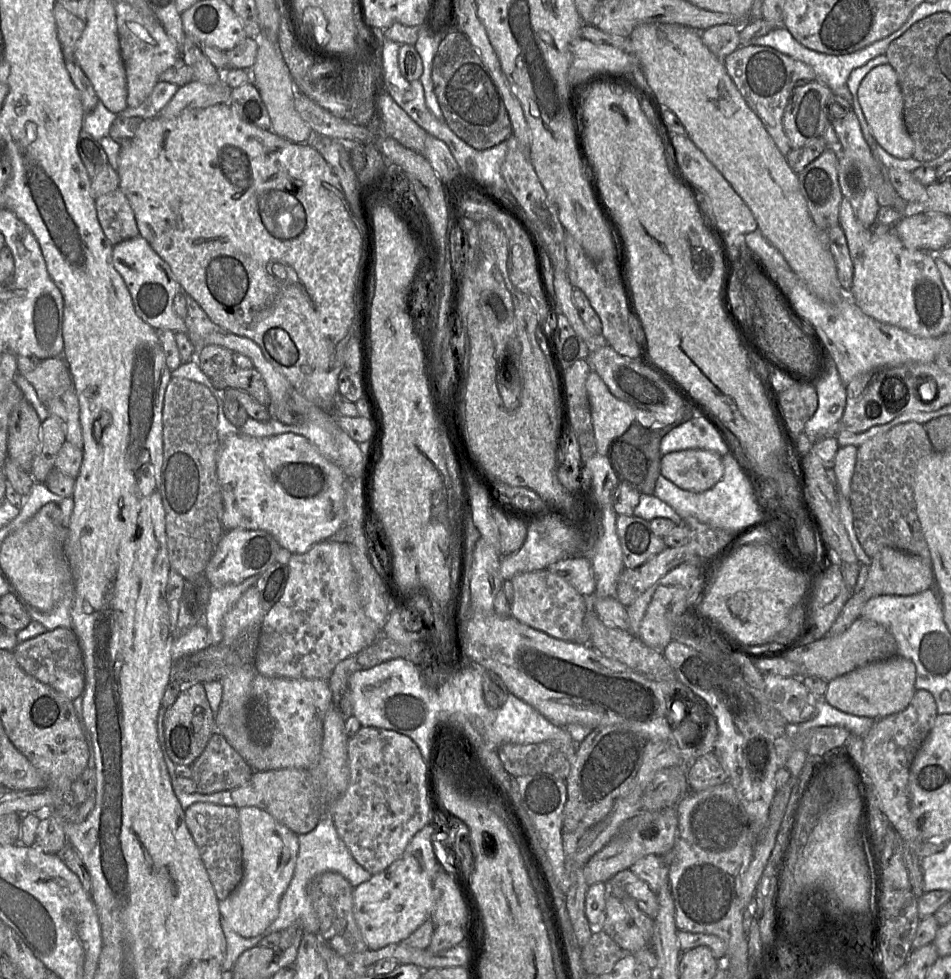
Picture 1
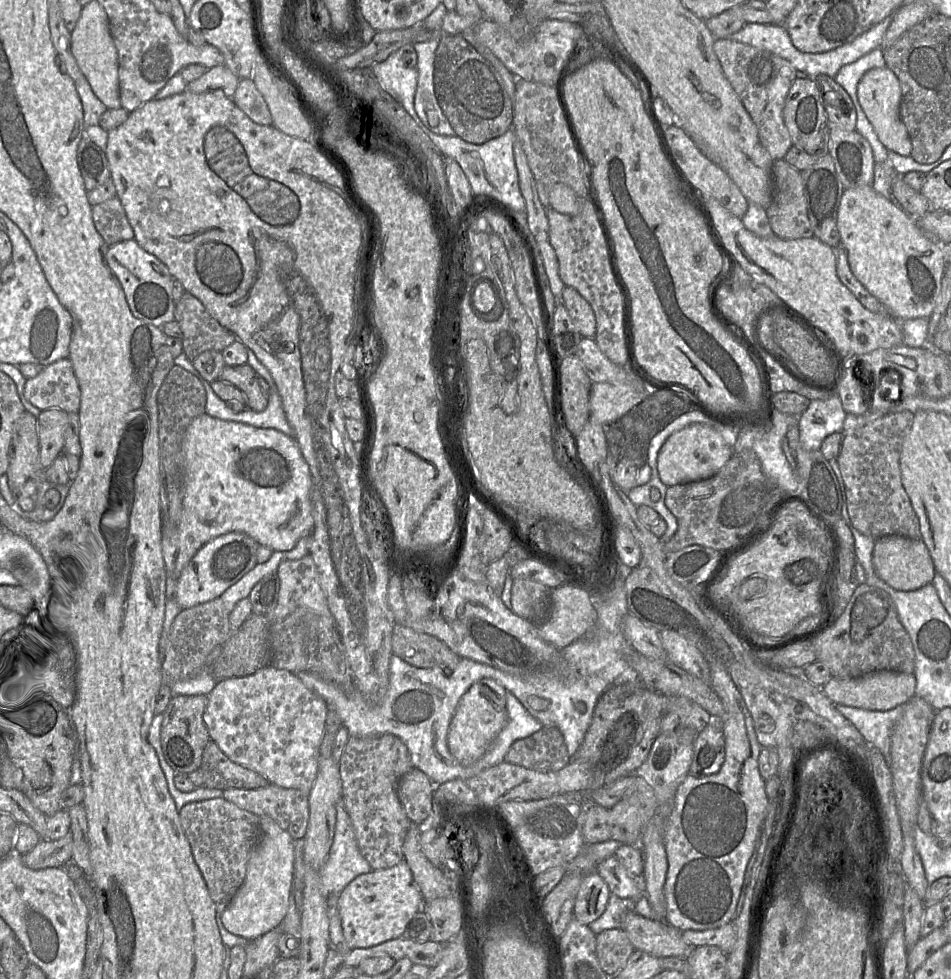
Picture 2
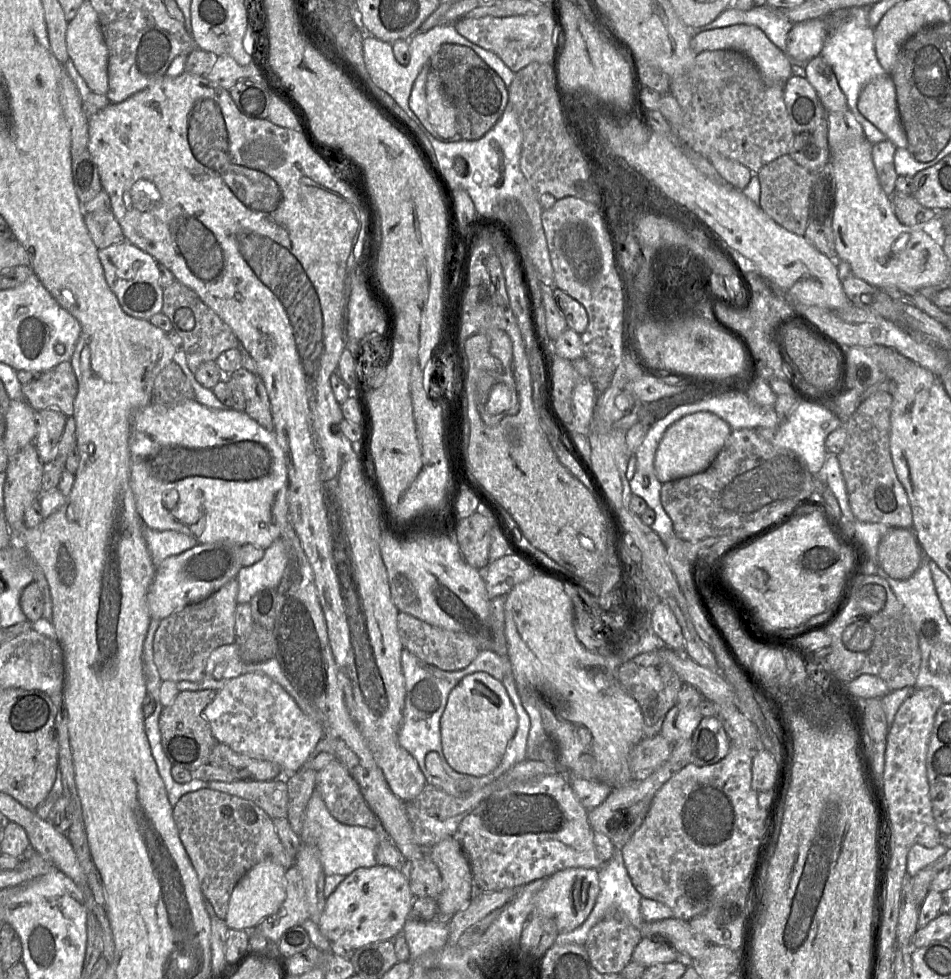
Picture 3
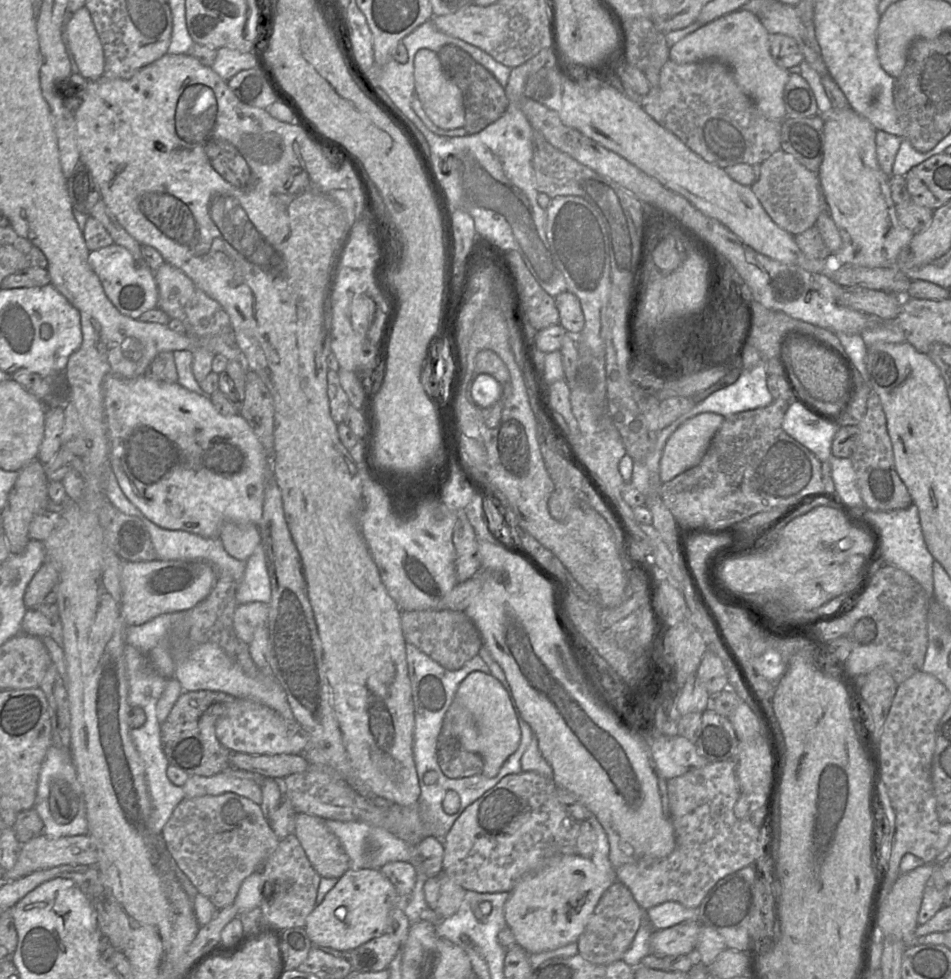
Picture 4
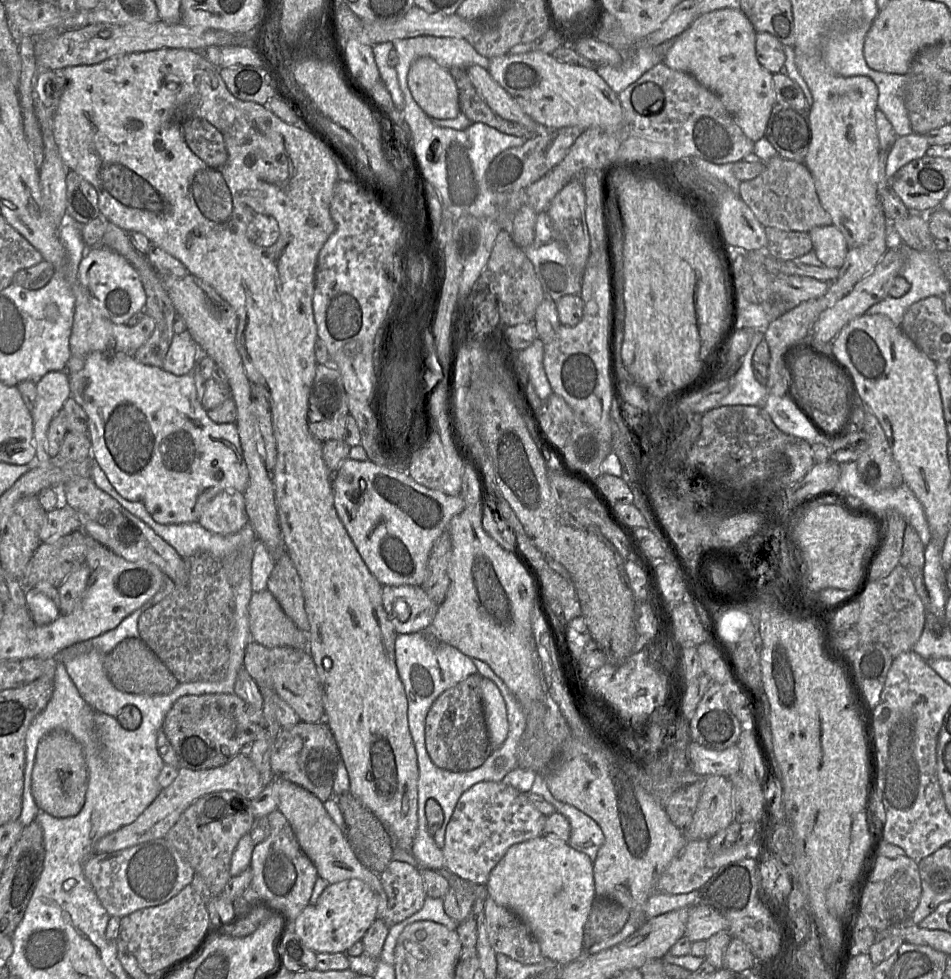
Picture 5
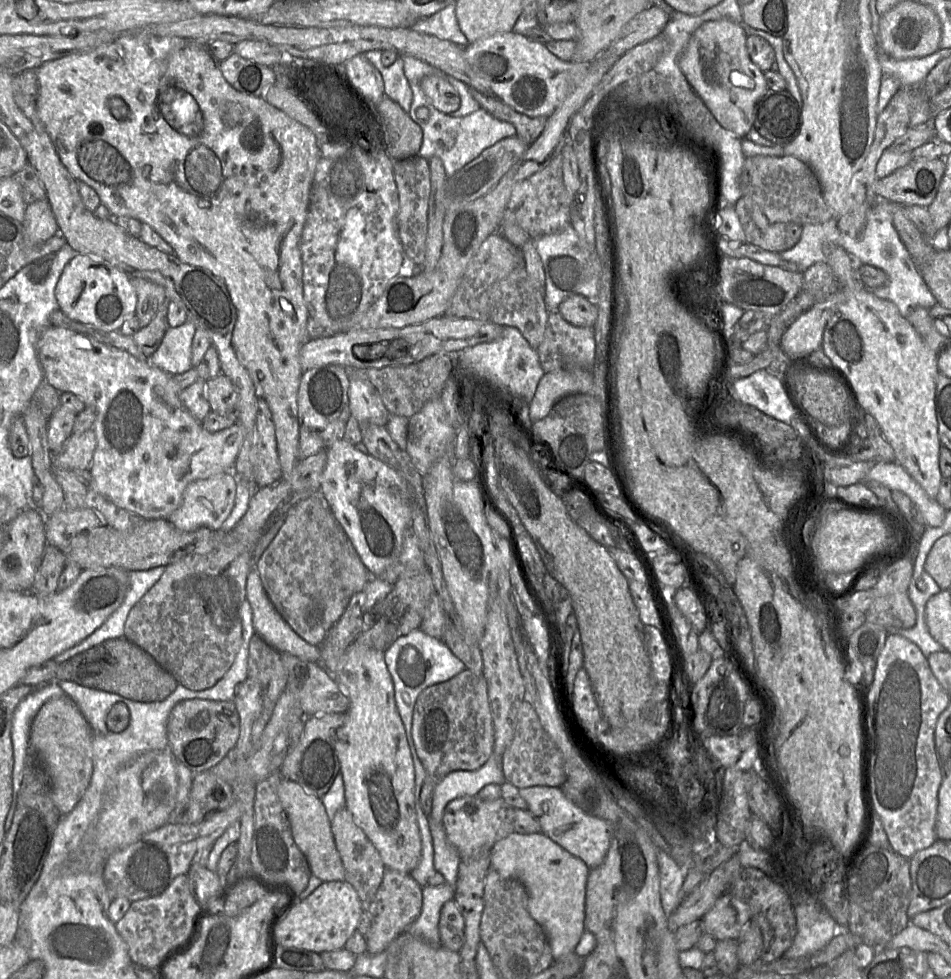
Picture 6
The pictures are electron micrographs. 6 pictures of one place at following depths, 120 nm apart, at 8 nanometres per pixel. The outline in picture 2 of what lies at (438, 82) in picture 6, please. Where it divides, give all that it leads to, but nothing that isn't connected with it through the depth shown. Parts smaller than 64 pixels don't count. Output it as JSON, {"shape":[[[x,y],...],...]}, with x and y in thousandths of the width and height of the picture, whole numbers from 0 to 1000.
{"shape":[[[454,37],[450,42],[433,45],[440,59],[435,110],[446,128],[455,136],[477,139],[478,135],[461,105],[456,90],[456,62],[464,40],[465,37]]]}

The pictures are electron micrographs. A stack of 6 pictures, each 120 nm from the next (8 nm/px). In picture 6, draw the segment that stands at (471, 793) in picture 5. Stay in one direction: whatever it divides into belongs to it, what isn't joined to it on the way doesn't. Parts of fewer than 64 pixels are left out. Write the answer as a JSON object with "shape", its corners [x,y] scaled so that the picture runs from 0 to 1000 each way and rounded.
{"shape":[[[502,812],[473,818],[467,828],[466,843],[472,859],[479,865],[484,878],[515,871],[519,862],[540,850],[538,826],[527,814],[509,817]]]}

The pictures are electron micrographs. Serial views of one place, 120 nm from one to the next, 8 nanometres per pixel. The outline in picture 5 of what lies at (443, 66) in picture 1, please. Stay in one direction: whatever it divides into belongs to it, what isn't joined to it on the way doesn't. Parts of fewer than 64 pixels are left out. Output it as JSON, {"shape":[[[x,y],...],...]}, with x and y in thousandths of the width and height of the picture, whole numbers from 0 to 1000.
{"shape":[[[473,69],[472,74],[483,93],[484,114],[488,115],[495,126],[509,126],[528,136],[551,140],[554,143],[566,139],[548,127],[521,115],[496,86],[491,69]]]}

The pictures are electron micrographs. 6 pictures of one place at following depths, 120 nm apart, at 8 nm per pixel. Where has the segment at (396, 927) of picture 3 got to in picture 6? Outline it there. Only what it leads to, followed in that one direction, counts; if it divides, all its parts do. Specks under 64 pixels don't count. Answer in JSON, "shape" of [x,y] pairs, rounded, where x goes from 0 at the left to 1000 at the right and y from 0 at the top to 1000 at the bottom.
{"shape":[[[363,900],[340,901],[312,924],[290,946],[291,965],[332,972],[353,971],[362,968],[364,961],[375,950],[383,923],[375,911]]]}

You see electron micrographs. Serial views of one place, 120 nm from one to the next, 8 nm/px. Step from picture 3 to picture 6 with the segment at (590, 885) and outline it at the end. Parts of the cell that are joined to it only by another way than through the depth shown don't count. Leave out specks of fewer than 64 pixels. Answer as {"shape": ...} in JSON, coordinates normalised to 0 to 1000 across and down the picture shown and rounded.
{"shape":[[[539,850],[515,869],[515,886],[530,898],[547,900],[554,911],[554,931],[572,951],[581,981],[605,972],[614,950],[615,911],[619,887],[571,851]]]}

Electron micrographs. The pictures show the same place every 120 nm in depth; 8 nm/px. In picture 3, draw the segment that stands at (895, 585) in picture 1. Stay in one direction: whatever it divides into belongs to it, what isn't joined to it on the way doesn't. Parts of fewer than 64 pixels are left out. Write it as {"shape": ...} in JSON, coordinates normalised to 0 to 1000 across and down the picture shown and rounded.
{"shape":[[[935,539],[924,554],[922,569],[937,590],[953,592],[966,580],[970,560],[959,540]]]}

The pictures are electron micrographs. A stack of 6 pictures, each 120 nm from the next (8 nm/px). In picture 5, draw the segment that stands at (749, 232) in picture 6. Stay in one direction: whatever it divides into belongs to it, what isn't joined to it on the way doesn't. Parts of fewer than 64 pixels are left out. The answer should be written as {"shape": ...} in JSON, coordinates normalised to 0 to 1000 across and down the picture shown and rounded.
{"shape":[[[808,231],[804,232],[804,239],[804,255],[815,264],[836,266],[855,255],[850,237],[823,236]]]}

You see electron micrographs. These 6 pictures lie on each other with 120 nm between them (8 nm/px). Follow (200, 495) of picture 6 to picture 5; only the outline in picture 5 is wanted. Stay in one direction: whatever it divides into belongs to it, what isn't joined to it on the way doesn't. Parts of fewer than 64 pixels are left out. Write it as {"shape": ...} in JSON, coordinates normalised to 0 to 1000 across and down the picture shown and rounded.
{"shape":[[[239,499],[224,508],[213,520],[208,535],[232,546],[243,546],[262,536],[256,504]]]}

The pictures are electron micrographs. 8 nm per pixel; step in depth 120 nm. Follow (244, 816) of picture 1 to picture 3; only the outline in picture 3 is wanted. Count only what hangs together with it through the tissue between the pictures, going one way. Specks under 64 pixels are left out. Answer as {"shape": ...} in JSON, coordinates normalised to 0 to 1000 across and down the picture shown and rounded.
{"shape":[[[278,879],[266,885],[249,902],[243,912],[236,939],[241,949],[260,950],[269,947],[280,937],[293,931],[300,917],[301,888],[288,880]]]}

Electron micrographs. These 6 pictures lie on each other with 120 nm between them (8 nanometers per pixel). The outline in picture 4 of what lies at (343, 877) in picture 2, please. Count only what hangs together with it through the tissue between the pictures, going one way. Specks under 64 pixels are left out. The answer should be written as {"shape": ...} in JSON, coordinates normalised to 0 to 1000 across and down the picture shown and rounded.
{"shape":[[[342,837],[344,845],[355,855],[368,877],[369,888],[401,888],[412,879],[431,879],[433,865],[408,848],[382,839]]]}

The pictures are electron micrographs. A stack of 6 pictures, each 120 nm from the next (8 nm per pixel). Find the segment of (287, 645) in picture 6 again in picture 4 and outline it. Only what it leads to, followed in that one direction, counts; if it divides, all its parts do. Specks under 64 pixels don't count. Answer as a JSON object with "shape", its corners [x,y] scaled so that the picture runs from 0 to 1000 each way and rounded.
{"shape":[[[281,616],[250,617],[246,625],[246,642],[249,650],[262,658],[272,639],[282,639],[282,629],[283,617]]]}

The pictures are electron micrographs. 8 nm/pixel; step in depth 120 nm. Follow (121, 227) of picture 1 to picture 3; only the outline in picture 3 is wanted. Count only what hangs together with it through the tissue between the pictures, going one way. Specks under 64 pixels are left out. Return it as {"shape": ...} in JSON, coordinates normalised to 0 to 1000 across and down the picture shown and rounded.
{"shape":[[[118,215],[91,217],[88,221],[96,244],[103,254],[111,253],[131,245],[128,233]]]}

